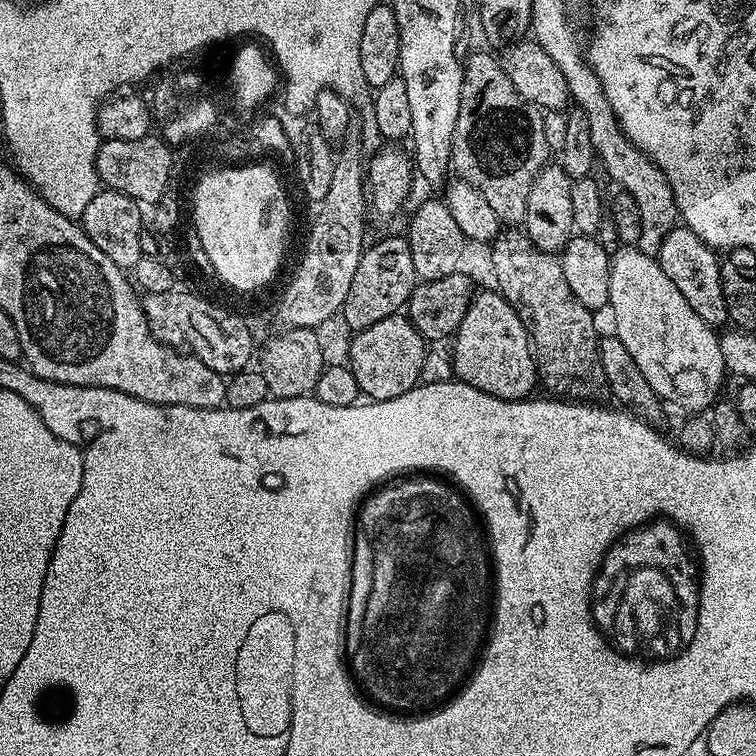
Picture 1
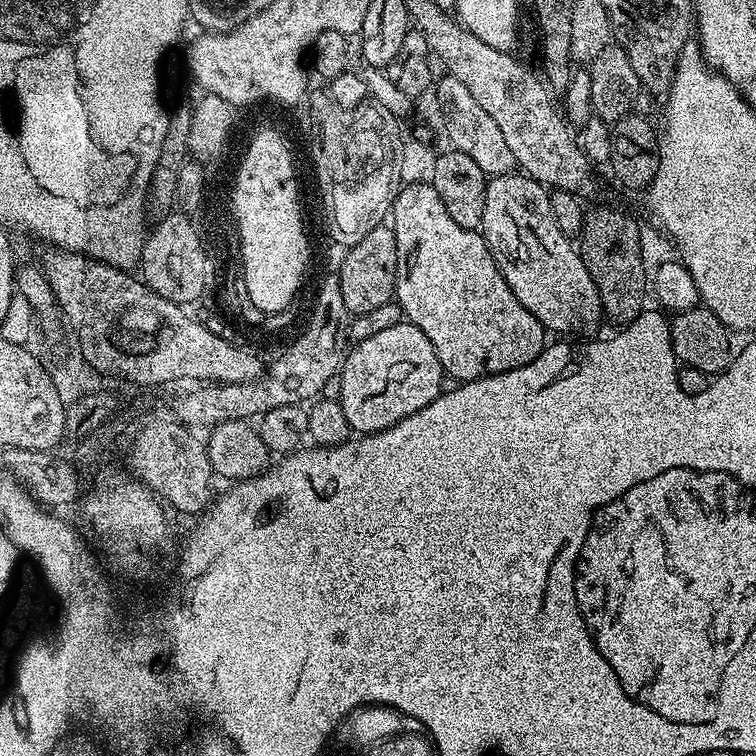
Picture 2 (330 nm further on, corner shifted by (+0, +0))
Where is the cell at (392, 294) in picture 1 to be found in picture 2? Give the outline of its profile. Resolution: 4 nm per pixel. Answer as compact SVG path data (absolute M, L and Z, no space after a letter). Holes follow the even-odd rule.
M379 224L362 242L358 242L343 253L338 269L338 279L342 290L342 302L353 316L367 314L378 306L394 300L396 291L396 271L398 270L398 242L394 230L387 224Z

